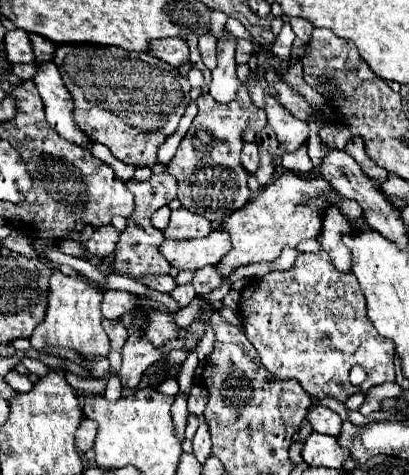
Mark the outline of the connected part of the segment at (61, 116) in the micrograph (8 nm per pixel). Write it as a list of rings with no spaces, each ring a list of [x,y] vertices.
[[[52,61],[36,63],[36,67],[38,67],[38,75],[34,75],[34,83],[44,101],[46,121],[64,139],[88,149],[92,145],[92,141],[84,135],[84,131],[80,131],[74,125],[74,119],[72,119],[74,101],[70,101],[70,93],[66,91],[62,77],[58,75],[58,67]]]

